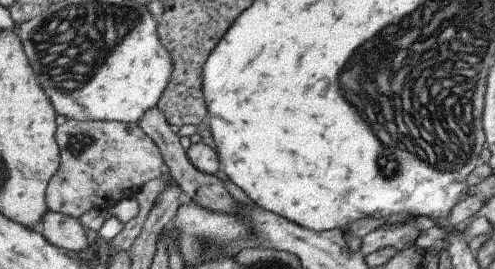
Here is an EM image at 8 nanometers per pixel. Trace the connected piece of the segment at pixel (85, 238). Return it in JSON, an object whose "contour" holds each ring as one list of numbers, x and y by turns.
{"contour":[[47,211,41,219,41,235,59,250,81,253,87,249,91,238,87,235,85,227,79,224,77,218,65,217,65,214]]}

